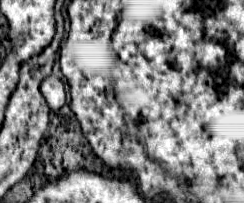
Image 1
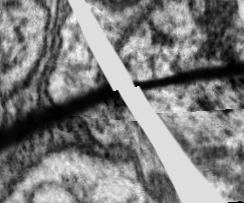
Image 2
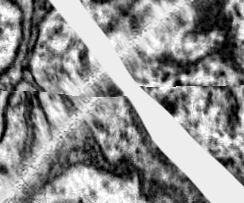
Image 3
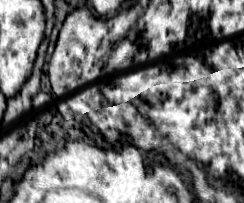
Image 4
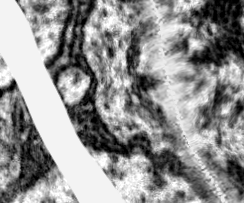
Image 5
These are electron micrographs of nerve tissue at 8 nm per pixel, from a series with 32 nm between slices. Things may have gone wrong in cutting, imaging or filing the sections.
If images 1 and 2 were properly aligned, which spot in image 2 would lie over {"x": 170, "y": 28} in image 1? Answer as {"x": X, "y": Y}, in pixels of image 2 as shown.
{"x": 180, "y": 38}

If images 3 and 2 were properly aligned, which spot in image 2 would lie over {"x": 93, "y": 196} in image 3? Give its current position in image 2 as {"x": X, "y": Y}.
{"x": 81, "y": 176}

